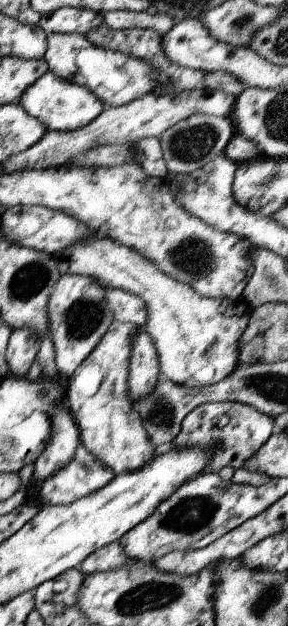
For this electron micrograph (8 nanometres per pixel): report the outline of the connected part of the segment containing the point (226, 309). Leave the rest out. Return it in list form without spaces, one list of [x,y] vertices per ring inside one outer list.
[[[96,232],[87,238],[85,242],[74,244],[71,250],[58,258],[59,274],[82,274],[97,278],[102,286],[107,288],[121,288],[136,294],[145,302],[147,308],[147,322],[143,330],[147,336],[151,336],[151,342],[155,344],[157,358],[160,366],[160,374],[169,378],[171,382],[187,388],[203,388],[225,380],[235,367],[239,365],[239,338],[246,330],[250,319],[250,309],[245,300],[240,297],[235,301],[230,298],[213,298],[199,295],[188,284],[171,278],[161,272],[155,263],[139,254],[136,250],[122,245],[109,237],[103,238]]]

